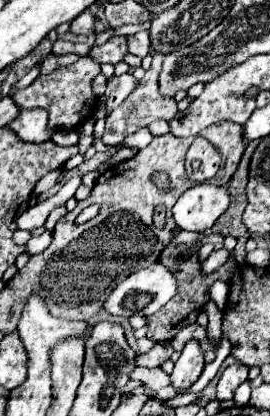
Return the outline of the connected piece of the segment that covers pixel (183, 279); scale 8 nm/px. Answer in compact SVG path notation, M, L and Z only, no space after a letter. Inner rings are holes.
M176 245L176 247L166 247L160 255L160 259L164 261L164 265L168 265L168 269L172 269L172 273L176 273L178 279L178 293L154 315L148 317L148 337L152 337L154 341L162 343L162 341L172 341L174 335L190 325L196 323L198 313L202 311L204 303L208 301L208 287L212 285L210 277L202 277L200 271L200 261L198 261L198 247L194 245Z

